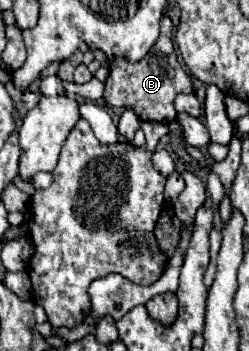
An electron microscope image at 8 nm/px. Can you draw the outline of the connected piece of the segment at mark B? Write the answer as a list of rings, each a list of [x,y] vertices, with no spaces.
[[[167,16],[161,18],[161,36],[155,42],[155,46],[139,60],[139,62],[129,62],[123,58],[113,58],[109,64],[109,76],[105,80],[105,102],[111,108],[133,108],[133,112],[143,120],[143,122],[171,122],[175,118],[175,108],[173,100],[177,94],[193,92],[193,82],[191,76],[179,66],[173,40],[171,40],[171,30],[173,24]]]

